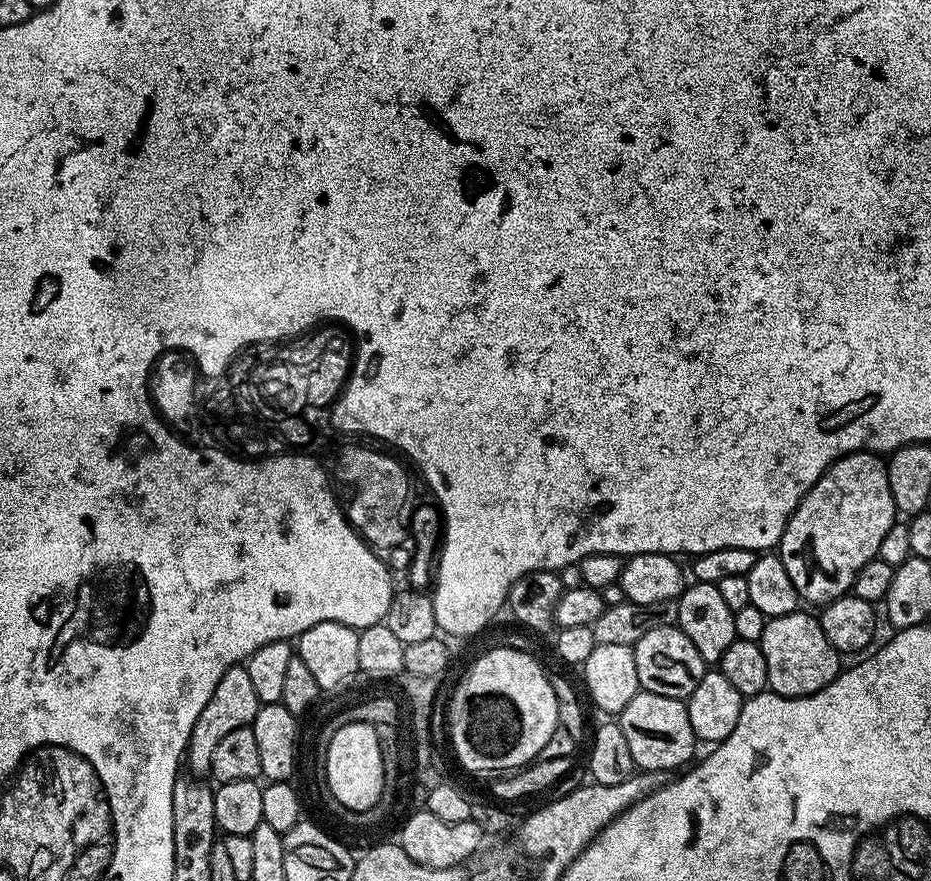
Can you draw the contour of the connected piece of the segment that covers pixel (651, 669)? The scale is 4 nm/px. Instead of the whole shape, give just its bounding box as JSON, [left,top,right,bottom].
[632,624,706,701]

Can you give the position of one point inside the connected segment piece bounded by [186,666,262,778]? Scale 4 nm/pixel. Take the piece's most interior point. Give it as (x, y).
(233, 705)

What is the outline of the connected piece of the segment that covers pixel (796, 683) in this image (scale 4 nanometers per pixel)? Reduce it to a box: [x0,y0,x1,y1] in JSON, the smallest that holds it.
[759,610,842,696]

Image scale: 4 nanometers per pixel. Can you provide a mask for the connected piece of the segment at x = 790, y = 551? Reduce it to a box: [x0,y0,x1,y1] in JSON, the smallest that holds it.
[778,452,897,606]

